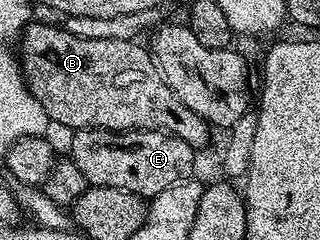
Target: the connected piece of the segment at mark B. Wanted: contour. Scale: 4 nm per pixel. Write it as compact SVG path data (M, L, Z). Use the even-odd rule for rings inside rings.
M33 21L29 26L23 29L20 35L20 41L17 43L16 50L22 53L20 56L20 69L22 72L22 80L30 95L34 97L40 104L40 108L44 108L47 119L51 123L59 122L62 126L70 126L71 131L75 130L112 130L121 132L124 130L161 130L167 134L176 134L179 138L189 142L195 148L201 148L210 138L212 133L211 127L208 125L206 119L201 118L199 114L194 114L185 104L182 99L174 93L174 89L170 87L162 73L158 71L154 64L153 57L145 45L137 46L139 43L134 40L116 40L115 38L82 38L78 34L73 34L68 28L62 30L58 26L48 26L44 22Z

